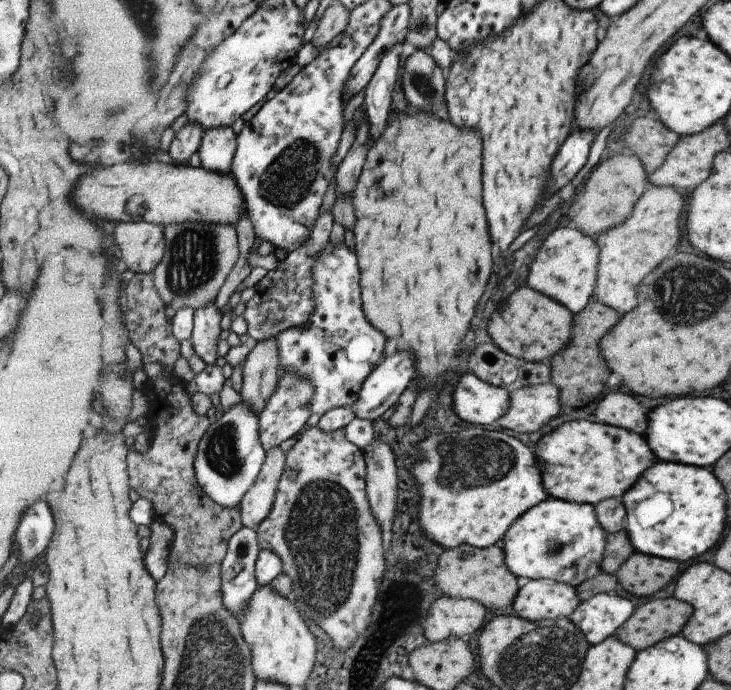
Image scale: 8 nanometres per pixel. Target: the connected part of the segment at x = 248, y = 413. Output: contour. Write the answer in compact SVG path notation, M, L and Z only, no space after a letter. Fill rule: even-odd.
M241 401L213 419L195 460L195 473L205 493L225 508L237 508L255 484L267 456L260 440L260 419Z

